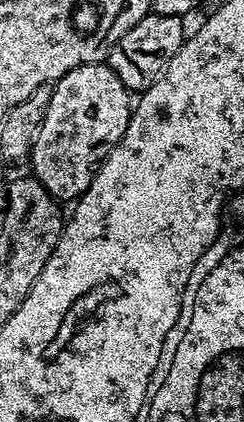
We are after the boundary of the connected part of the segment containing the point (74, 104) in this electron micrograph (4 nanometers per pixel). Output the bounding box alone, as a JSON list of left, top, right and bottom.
[29,61,133,200]

